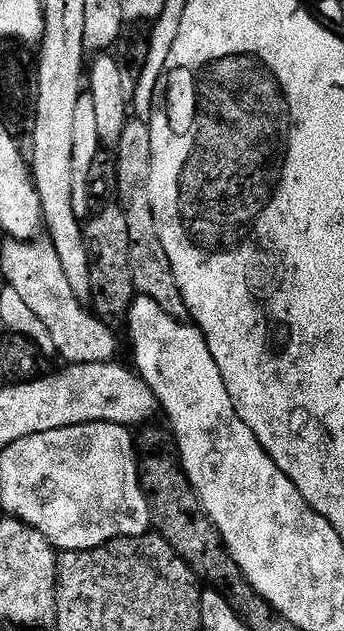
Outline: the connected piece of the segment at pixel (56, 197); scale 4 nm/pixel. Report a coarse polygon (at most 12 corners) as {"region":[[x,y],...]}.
{"region":[[46,22],[36,62],[32,173],[64,276],[90,294],[71,200],[84,78]]}

